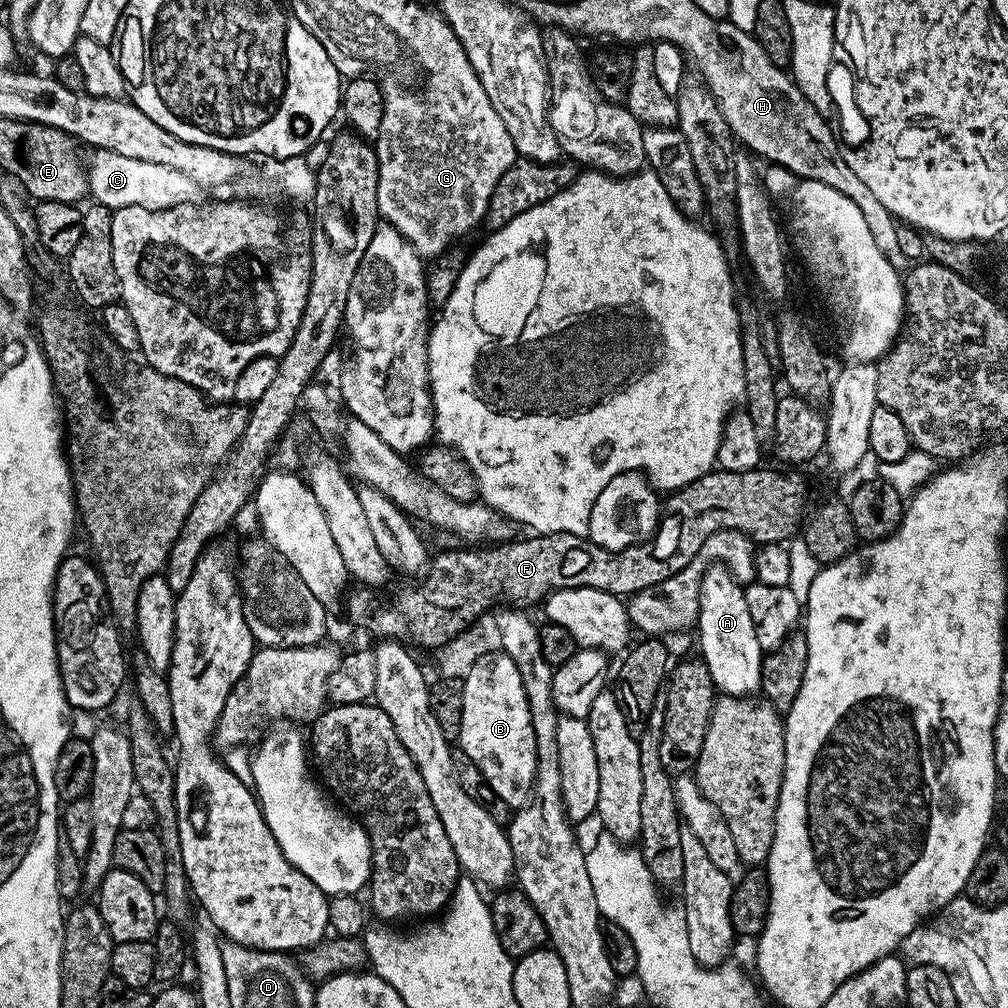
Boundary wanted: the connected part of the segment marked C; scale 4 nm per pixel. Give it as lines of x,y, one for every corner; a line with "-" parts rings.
95,149
93,156
86,160
88,191
95,203
110,209
126,206
146,206
150,210
177,208
179,204
195,201
202,192
182,170
162,166
158,162
142,162
138,158
126,158
126,154
114,154
114,150

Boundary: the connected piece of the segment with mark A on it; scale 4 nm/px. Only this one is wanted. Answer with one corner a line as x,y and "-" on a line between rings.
713,563
701,578
699,628
698,650
700,646
701,652
699,655
710,670
710,678
717,689
726,696
745,698
759,693
765,653
754,630
754,618
750,618
750,606
746,606
744,588
722,563

